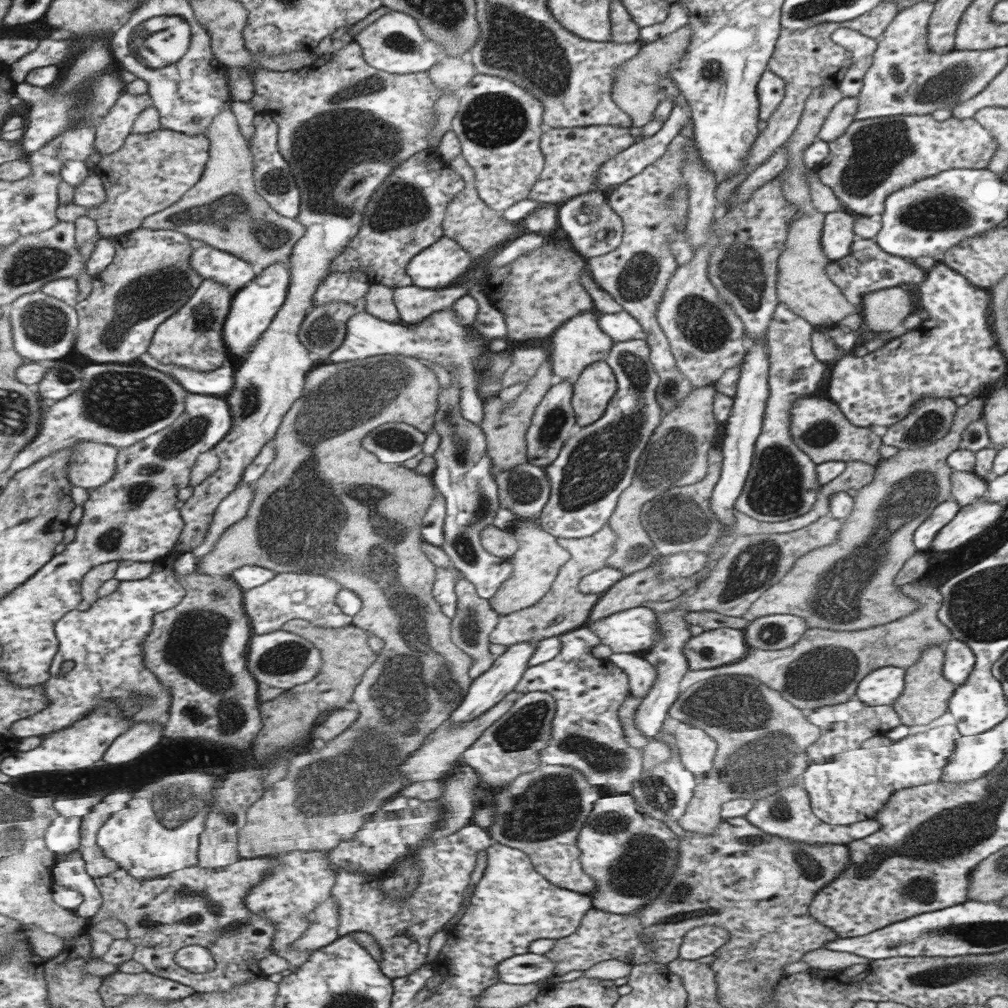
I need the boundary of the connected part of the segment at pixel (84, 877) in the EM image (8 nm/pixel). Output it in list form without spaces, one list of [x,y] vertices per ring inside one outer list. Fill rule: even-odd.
[[[79,850],[71,854],[55,854],[53,862],[55,862],[55,866],[51,866],[53,884],[79,892],[85,898],[85,902],[75,914],[81,916],[85,922],[91,922],[99,914],[99,910],[105,908],[105,898],[101,896],[93,878],[87,874],[87,862],[83,854]]]

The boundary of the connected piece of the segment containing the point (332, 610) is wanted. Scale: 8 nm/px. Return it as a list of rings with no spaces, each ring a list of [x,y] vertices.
[[[289,572],[277,574],[271,582],[267,582],[261,588],[245,590],[245,608],[249,612],[249,618],[253,620],[253,630],[257,630],[257,636],[279,632],[291,620],[307,620],[323,628],[345,628],[355,624],[355,616],[345,614],[343,608],[337,604],[337,596],[341,592],[343,588],[339,580],[329,578],[325,574]]]

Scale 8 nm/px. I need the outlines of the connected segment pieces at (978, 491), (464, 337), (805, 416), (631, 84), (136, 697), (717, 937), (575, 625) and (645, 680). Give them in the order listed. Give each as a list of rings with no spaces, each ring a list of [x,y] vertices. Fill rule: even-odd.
[[[951,472],[951,484],[951,500],[957,502],[959,508],[983,500],[989,494],[987,482],[977,478],[977,474],[973,472]]]
[[[461,296],[455,300],[455,304],[447,310],[433,312],[427,318],[419,322],[383,322],[365,310],[357,312],[357,316],[349,322],[349,334],[343,346],[333,352],[329,358],[321,360],[321,364],[339,364],[339,362],[353,362],[377,354],[391,354],[391,356],[401,356],[409,358],[415,362],[431,362],[439,368],[445,368],[451,374],[453,386],[459,388],[459,408],[461,416],[479,426],[483,418],[483,400],[479,400],[479,368],[477,362],[483,354],[489,354],[487,344],[479,338],[479,334],[473,332],[471,322],[475,320],[477,314],[477,304],[471,300],[471,296]]]
[[[801,398],[793,406],[793,440],[797,442],[797,448],[801,448],[805,454],[809,454],[809,460],[813,464],[821,466],[823,462],[863,462],[869,464],[871,468],[881,466],[885,462],[879,454],[883,448],[883,442],[879,436],[871,432],[871,428],[857,428],[849,424],[845,414],[833,404],[831,400],[821,400],[821,398]]]
[[[687,22],[685,26],[677,28],[675,32],[669,32],[667,36],[657,38],[655,42],[643,44],[641,50],[637,50],[635,58],[629,58],[627,62],[623,62],[621,66],[617,66],[617,76],[613,80],[613,88],[611,94],[615,98],[615,104],[627,114],[627,118],[631,120],[633,128],[643,128],[647,122],[653,120],[653,112],[657,108],[657,104],[661,102],[661,82],[663,80],[671,80],[669,70],[679,64],[679,60],[683,58],[691,36],[693,36],[695,28]]]
[[[175,548],[161,560],[155,560],[155,570],[149,578],[123,582],[117,592],[97,600],[89,610],[77,608],[57,622],[61,652],[53,662],[51,680],[47,682],[53,706],[43,714],[25,718],[25,722],[17,722],[13,732],[19,740],[47,738],[69,730],[109,706],[117,706],[125,718],[131,720],[129,728],[167,726],[173,716],[173,688],[161,684],[161,676],[149,670],[145,660],[145,642],[153,634],[157,614],[181,606],[189,596],[177,578],[177,560],[183,554],[183,550]],[[65,662],[73,662],[73,666],[63,668]]]
[[[699,926],[691,928],[683,934],[681,946],[679,946],[679,958],[681,960],[699,960],[705,956],[713,956],[721,946],[725,946],[731,940],[731,934],[717,926]]]
[[[605,524],[599,534],[591,534],[587,538],[557,540],[557,544],[569,552],[569,560],[559,568],[559,574],[555,576],[551,588],[537,604],[533,604],[525,610],[519,610],[519,612],[511,612],[507,616],[499,616],[495,630],[489,634],[489,642],[501,644],[507,648],[507,646],[513,646],[517,642],[539,642],[543,638],[563,636],[563,634],[569,634],[573,630],[587,628],[591,624],[589,614],[593,614],[593,608],[597,606],[601,596],[581,592],[579,590],[581,578],[607,566],[607,560],[617,550],[617,538],[621,538],[621,536],[617,536],[617,532],[613,532],[613,528],[609,524]]]
[[[611,654],[607,658],[609,662],[613,662],[617,668],[625,670],[625,674],[629,674],[629,690],[635,696],[647,696],[655,674],[655,666],[649,664],[645,658],[637,656],[637,654]]]

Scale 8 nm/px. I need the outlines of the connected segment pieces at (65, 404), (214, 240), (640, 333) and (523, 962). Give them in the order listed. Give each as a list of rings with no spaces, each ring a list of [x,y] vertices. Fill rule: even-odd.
[[[143,354],[141,362],[147,368],[125,366],[125,364],[93,364],[85,368],[83,388],[77,390],[71,398],[55,402],[43,412],[45,420],[41,422],[41,434],[15,458],[15,474],[31,470],[37,462],[53,452],[75,446],[79,442],[97,442],[115,446],[119,450],[133,448],[145,438],[171,428],[187,408],[187,394],[205,394],[215,398],[225,398],[235,388],[237,368],[231,360],[225,366],[205,372],[181,364],[163,364],[153,354]]]
[[[231,108],[221,114],[207,136],[211,138],[211,160],[201,182],[193,186],[181,202],[147,218],[143,226],[183,232],[191,240],[201,240],[207,246],[215,246],[255,264],[259,272],[277,264],[289,264],[297,242],[307,234],[307,226],[303,226],[299,218],[285,218],[261,196],[257,188],[255,154],[249,138],[241,130],[235,110]]]
[[[627,312],[615,314],[599,314],[599,328],[613,340],[613,342],[627,342],[627,340],[645,340],[645,330],[641,324]]]
[[[519,954],[497,966],[501,982],[505,984],[537,984],[553,976],[555,962],[541,954]]]

